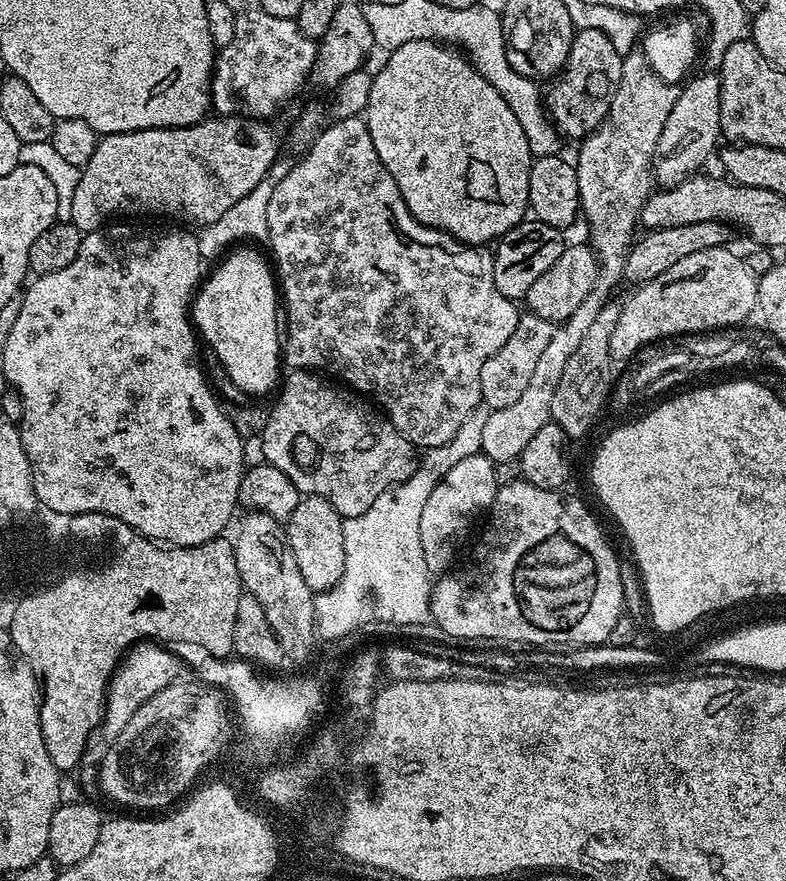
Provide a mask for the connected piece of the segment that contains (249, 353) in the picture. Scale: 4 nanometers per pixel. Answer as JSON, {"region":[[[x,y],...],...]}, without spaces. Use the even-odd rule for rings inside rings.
{"region":[[[240,246],[229,251],[215,265],[212,277],[201,283],[190,308],[190,316],[194,321],[194,328],[206,343],[212,347],[218,363],[224,367],[228,380],[236,388],[249,392],[249,397],[260,398],[263,392],[268,392],[277,387],[278,377],[282,369],[282,328],[276,325],[276,308],[278,312],[278,280],[274,275],[271,263],[260,252],[255,252],[255,247]]]}

